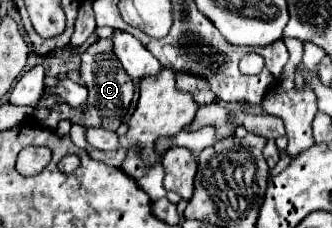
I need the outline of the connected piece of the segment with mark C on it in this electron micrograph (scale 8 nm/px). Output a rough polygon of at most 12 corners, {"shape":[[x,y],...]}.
{"shape":[[111,39],[81,55],[89,99],[57,103],[43,127],[61,119],[119,129],[133,99],[133,81],[119,67]]}

